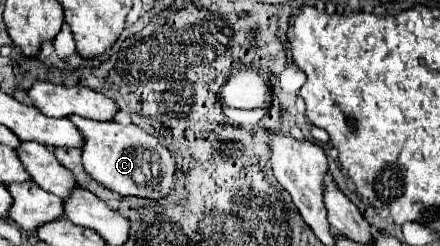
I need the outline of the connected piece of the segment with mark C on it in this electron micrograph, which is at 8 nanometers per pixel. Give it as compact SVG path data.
M68 115L68 119L78 127L84 137L82 145L82 163L92 179L102 183L104 187L126 195L162 199L174 185L174 169L176 161L170 151L158 143L156 137L142 131L138 125L122 125L116 121L96 121L84 119L80 115Z

